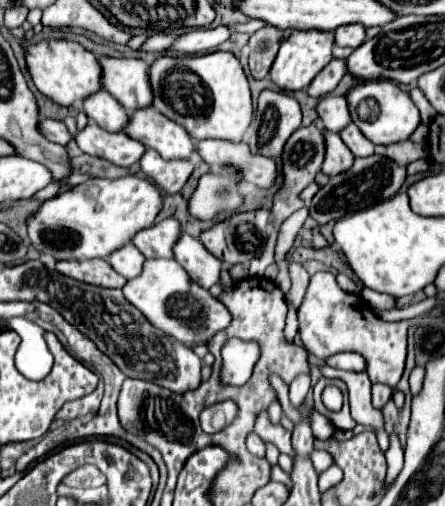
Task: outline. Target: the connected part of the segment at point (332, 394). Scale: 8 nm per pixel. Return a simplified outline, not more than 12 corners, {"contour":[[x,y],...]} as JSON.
{"contour":[[337,387],[323,390],[327,410],[341,410],[343,396]]}

